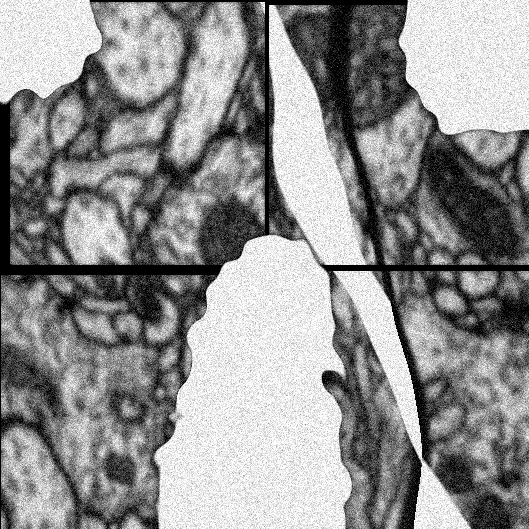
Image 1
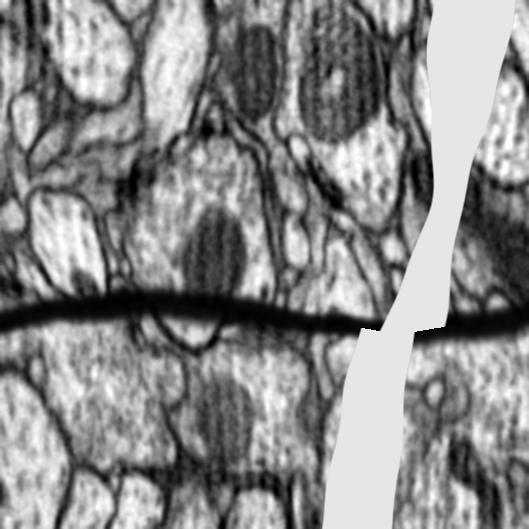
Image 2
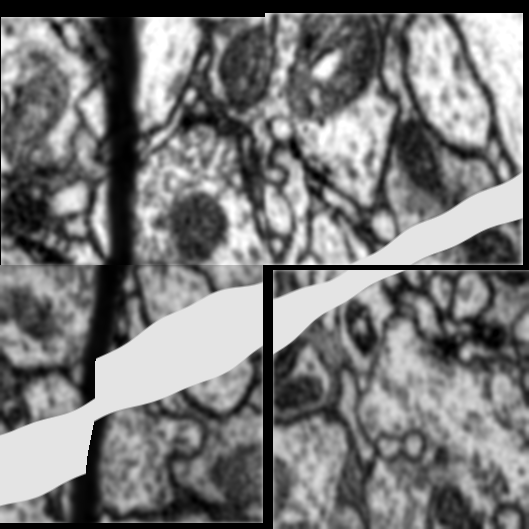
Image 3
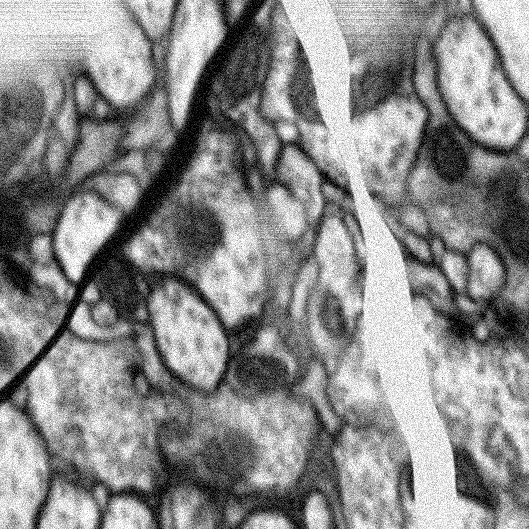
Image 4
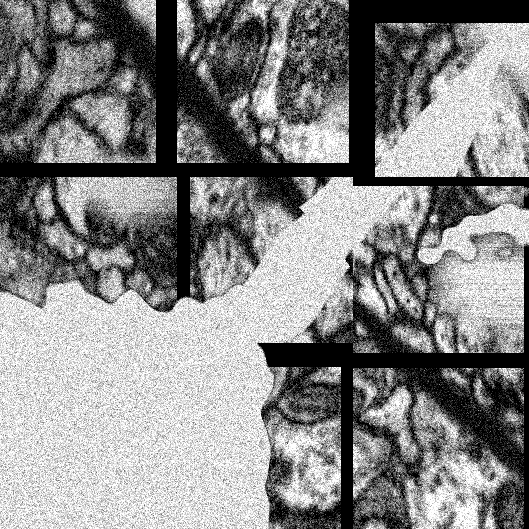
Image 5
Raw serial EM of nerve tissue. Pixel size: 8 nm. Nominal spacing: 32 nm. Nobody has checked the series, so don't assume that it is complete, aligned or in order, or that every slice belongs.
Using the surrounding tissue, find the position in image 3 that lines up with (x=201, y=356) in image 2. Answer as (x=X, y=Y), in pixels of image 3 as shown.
(x=224, y=420)

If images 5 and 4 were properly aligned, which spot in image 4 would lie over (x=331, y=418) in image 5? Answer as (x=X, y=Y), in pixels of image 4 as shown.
(x=272, y=396)

